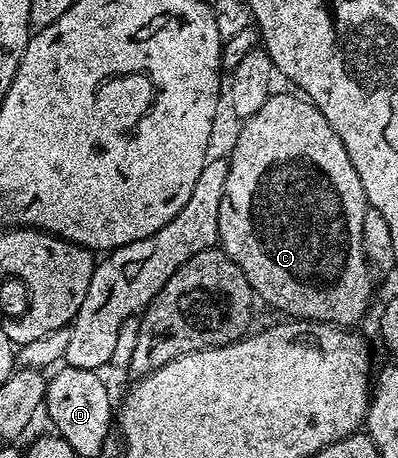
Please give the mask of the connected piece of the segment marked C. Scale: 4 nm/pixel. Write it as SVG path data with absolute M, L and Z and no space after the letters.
M269 95L266 105L258 109L248 119L243 120L240 132L236 135L236 144L232 147L232 156L227 156L228 172L224 196L218 208L218 235L219 250L224 251L246 273L246 281L250 281L253 292L264 303L269 303L276 311L285 311L285 316L296 321L311 321L313 323L335 323L337 327L351 328L368 311L368 302L372 299L372 275L368 259L364 256L364 238L362 237L362 225L364 214L368 211L368 198L364 195L362 181L350 161L350 153L346 153L346 145L330 129L330 121L322 117L322 113L313 103L296 95Z

